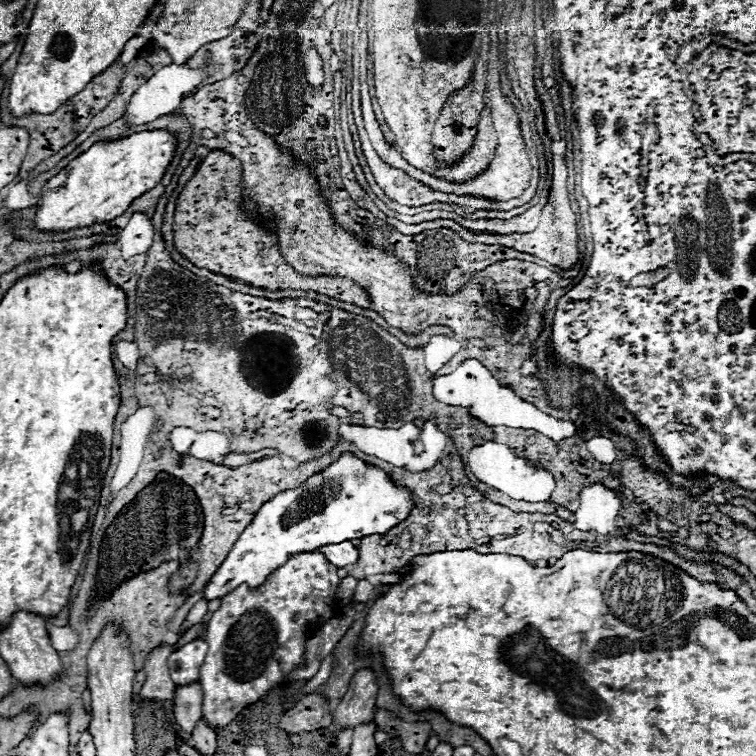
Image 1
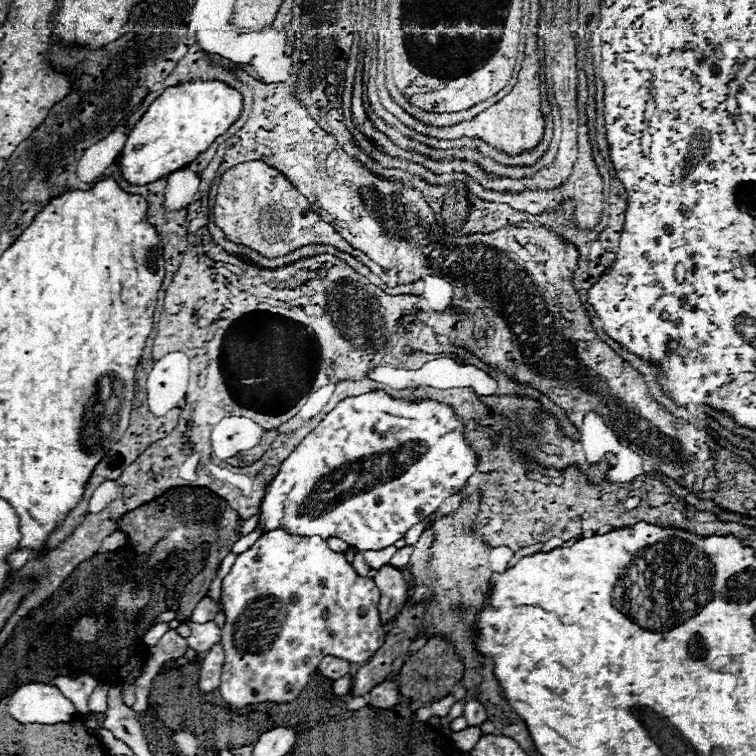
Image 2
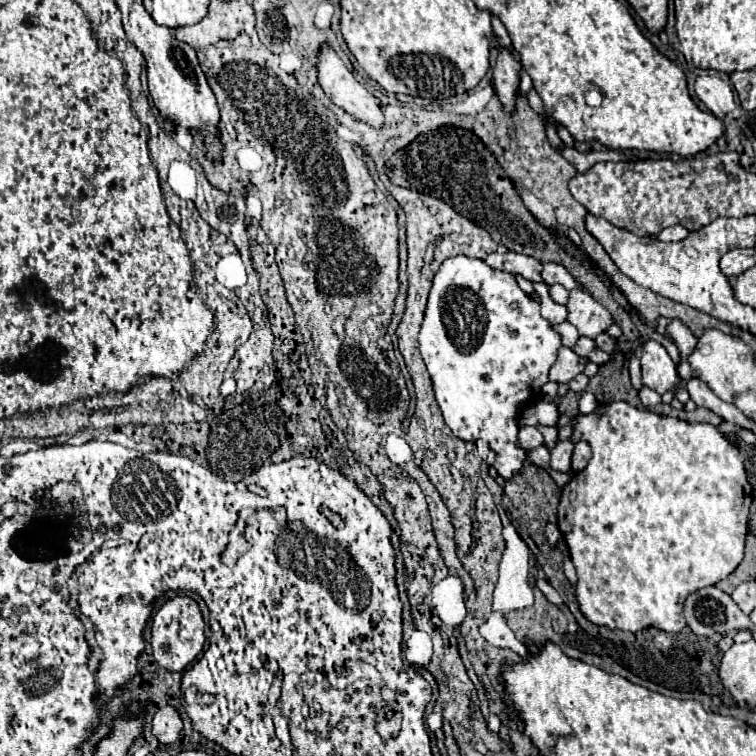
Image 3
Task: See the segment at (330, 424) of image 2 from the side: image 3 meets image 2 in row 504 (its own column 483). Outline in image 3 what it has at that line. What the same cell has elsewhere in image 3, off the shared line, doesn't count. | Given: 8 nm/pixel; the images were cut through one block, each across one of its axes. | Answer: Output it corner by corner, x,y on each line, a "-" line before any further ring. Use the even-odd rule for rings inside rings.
464,254
446,258
432,278
432,290
428,296
418,342
432,378
436,402
444,414
446,424
458,438
470,442
476,442
478,438
486,440
488,446
496,452
494,468
504,480
518,474
524,462
532,462
540,468
546,468
560,488
570,482
570,474
562,474
550,468
550,450
546,446
534,450
522,450
516,446
518,416
522,408
532,402
532,398
540,398
540,388
548,382
548,370
556,362
562,340
560,334
552,330
552,324
540,316
538,300
524,294
512,274
494,270
484,260
468,258
-
512,302
518,302
518,308
512,308

